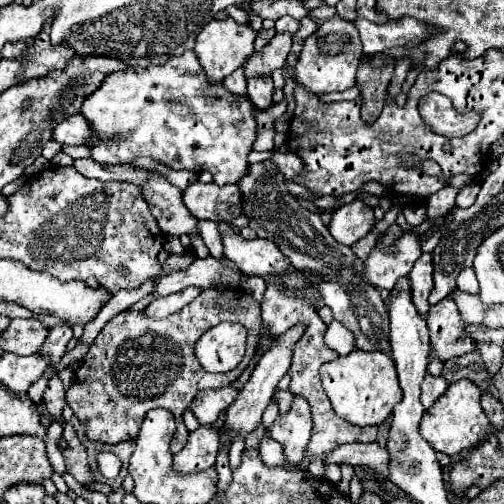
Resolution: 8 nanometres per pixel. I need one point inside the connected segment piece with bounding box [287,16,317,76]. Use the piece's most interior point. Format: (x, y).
(308, 26)

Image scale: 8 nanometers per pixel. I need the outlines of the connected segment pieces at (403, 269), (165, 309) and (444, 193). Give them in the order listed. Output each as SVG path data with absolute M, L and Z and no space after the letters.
M405 230L405 234L395 242L391 250L373 248L365 260L365 276L377 288L393 290L395 282L407 276L421 256L419 236Z
M191 286L191 288L181 290L179 294L171 294L171 296L153 300L153 302L145 308L145 312L151 314L151 316L157 316L157 318L163 318L163 316L169 316L169 314L181 310L185 304L189 304L191 300L195 300L199 294L201 294L201 288Z
M445 186L439 192L435 192L433 196L429 196L429 202L427 202L427 220L439 218L439 216L447 216L451 212L451 208L455 206L457 192L459 192L459 188Z

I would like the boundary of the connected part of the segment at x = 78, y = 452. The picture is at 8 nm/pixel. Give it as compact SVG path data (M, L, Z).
M63 424L63 438L69 444L69 450L63 452L65 456L65 464L67 464L67 472L81 482L83 486L89 486L95 482L93 472L89 468L89 460L87 460L87 450L85 446L79 442L77 432L71 428L71 424Z

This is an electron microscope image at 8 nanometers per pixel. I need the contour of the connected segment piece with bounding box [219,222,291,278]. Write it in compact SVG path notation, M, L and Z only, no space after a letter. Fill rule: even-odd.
M219 222L219 230L223 236L225 258L235 262L243 274L279 278L289 272L291 264L283 258L283 252L275 246L275 242L263 238L245 240L241 234L235 234L227 222Z

